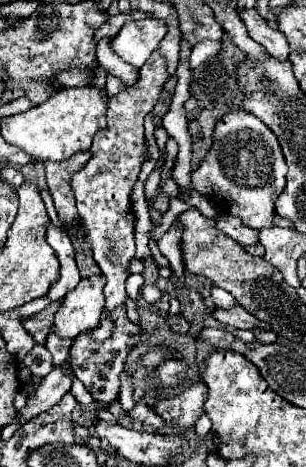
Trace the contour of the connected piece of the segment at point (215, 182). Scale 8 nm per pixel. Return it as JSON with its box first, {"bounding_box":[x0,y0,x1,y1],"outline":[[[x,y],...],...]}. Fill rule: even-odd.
{"bounding_box":[192,111,286,229],"outline":[[[234,111],[218,121],[214,145],[198,171],[192,173],[192,185],[222,211],[240,217],[242,225],[264,229],[274,225],[274,201],[286,187],[286,171],[278,137],[252,113]]]}

